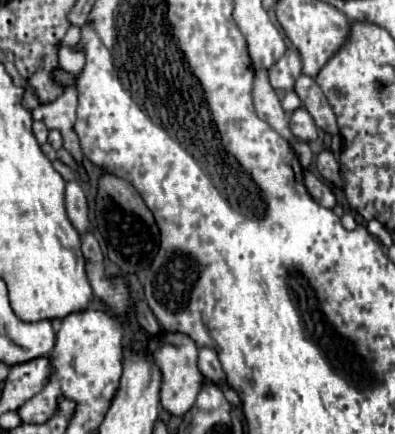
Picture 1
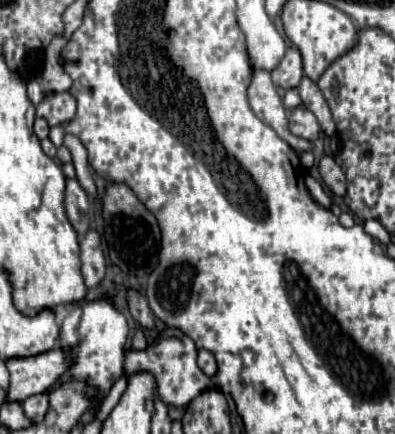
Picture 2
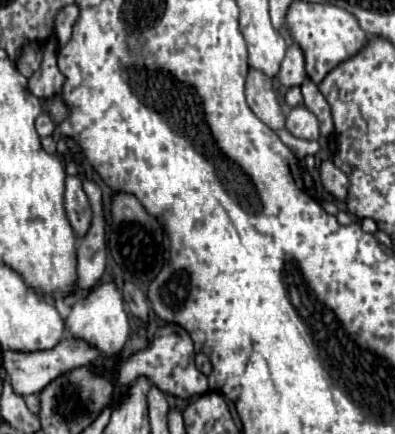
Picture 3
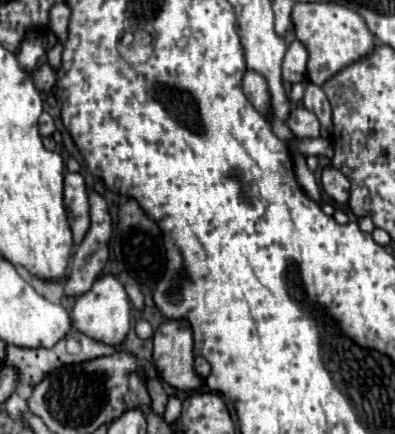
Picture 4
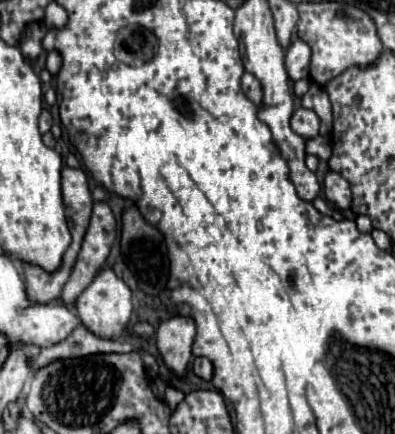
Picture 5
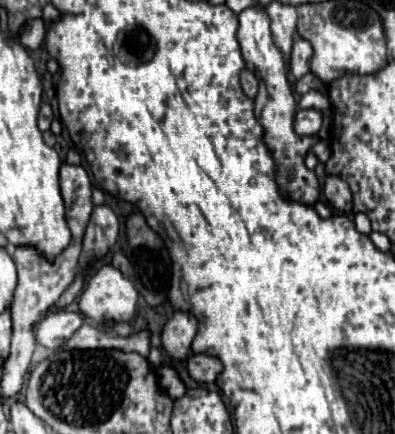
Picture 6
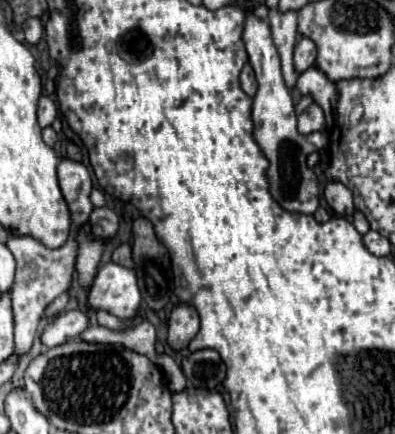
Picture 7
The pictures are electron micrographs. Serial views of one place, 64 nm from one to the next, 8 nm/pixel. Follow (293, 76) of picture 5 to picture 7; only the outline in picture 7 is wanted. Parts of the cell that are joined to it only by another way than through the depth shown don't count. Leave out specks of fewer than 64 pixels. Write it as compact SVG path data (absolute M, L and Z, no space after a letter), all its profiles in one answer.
M300 38L294 48L294 68L298 74L306 72L316 60L316 46L310 38Z

